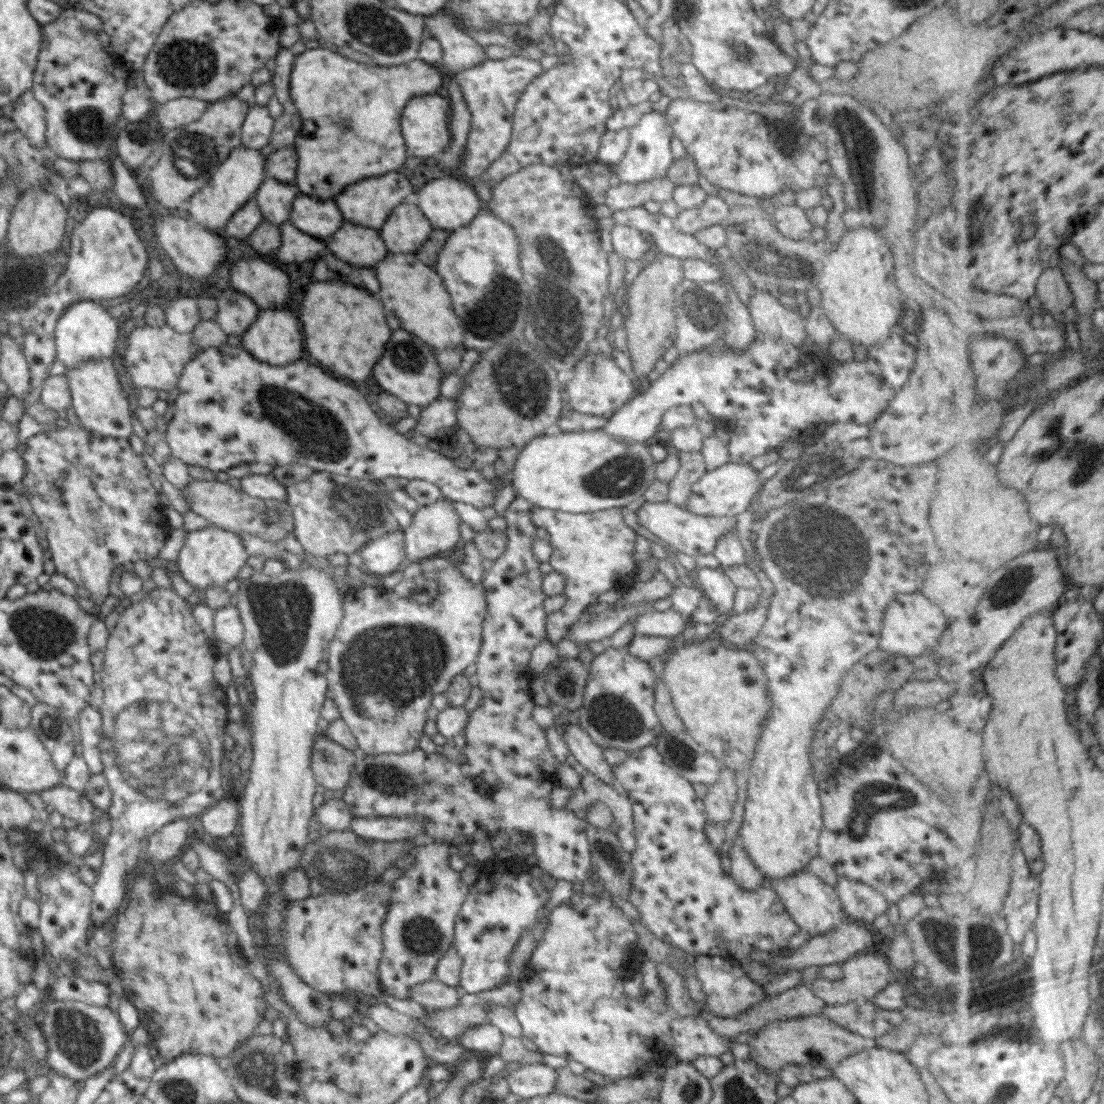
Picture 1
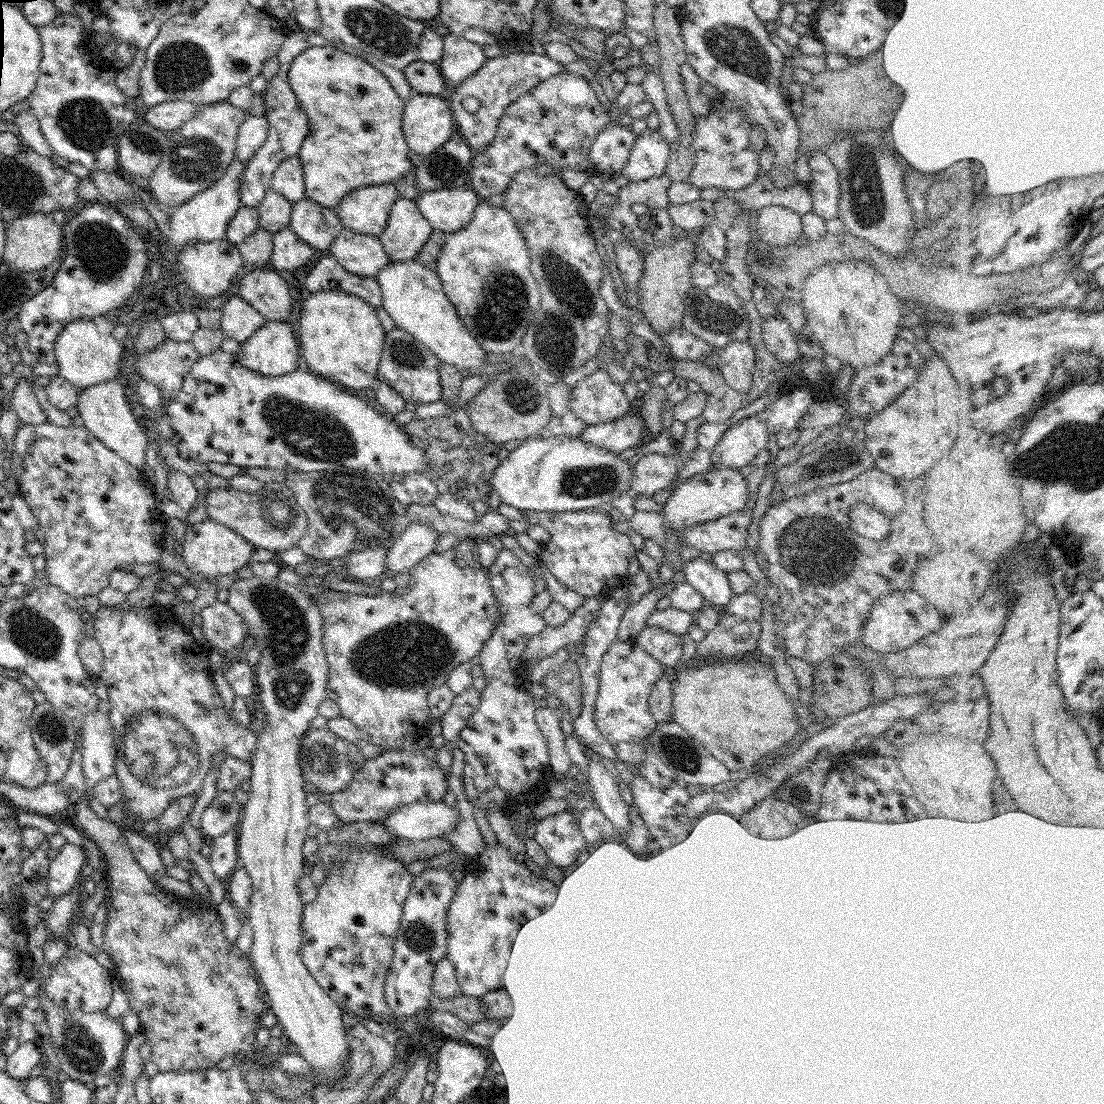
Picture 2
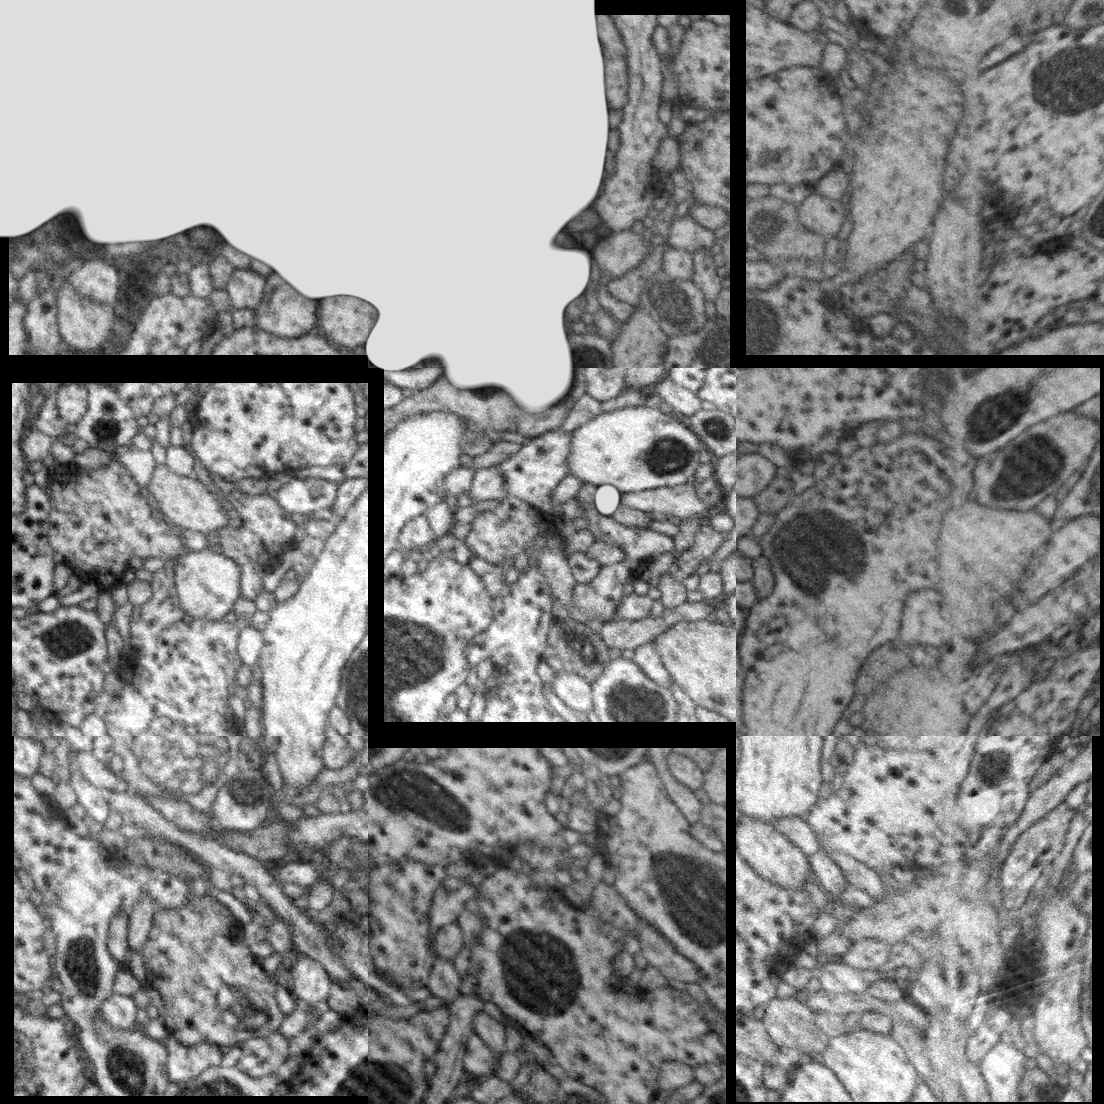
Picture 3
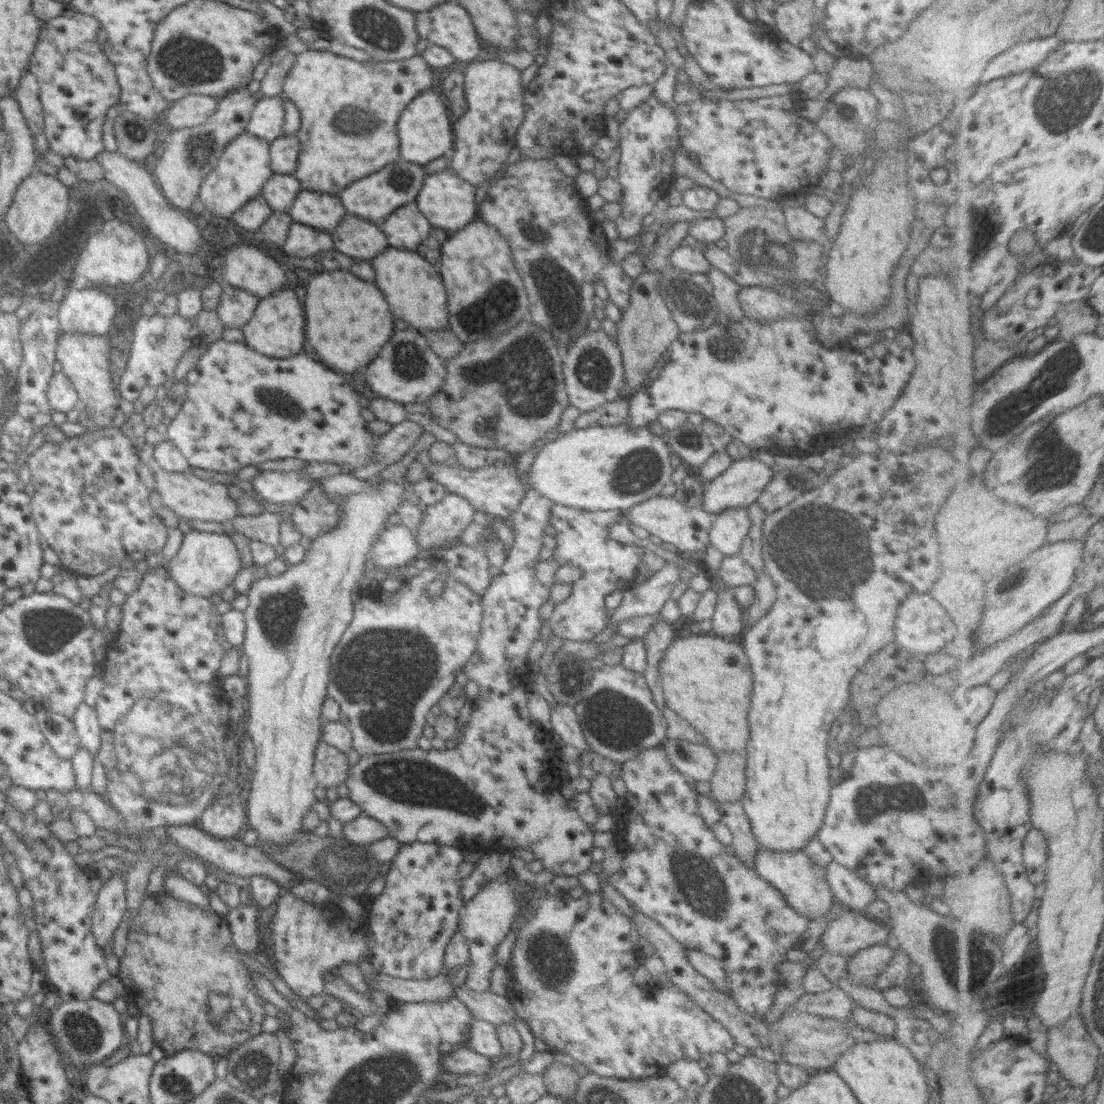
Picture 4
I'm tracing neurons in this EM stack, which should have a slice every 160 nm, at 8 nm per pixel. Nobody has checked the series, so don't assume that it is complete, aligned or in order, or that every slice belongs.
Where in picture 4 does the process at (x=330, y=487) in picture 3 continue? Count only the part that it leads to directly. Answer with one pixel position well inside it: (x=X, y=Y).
(x=278, y=487)

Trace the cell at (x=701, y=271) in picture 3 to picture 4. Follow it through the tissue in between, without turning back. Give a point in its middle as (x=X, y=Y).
(x=726, y=291)

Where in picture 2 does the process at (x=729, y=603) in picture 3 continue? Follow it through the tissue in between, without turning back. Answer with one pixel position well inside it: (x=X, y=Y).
(x=713, y=584)

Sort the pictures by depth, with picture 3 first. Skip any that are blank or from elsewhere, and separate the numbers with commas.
3, 4, 1, 2

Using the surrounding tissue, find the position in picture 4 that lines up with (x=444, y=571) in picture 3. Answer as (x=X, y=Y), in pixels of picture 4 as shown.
(x=428, y=586)

